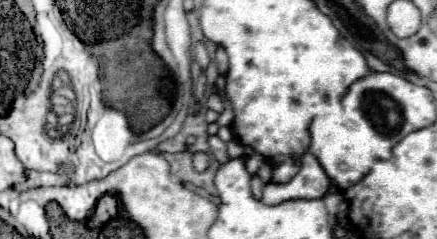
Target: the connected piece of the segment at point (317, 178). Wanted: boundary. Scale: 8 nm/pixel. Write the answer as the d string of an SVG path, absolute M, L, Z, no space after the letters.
M306 152L302 158L300 172L288 184L268 184L264 186L264 204L282 204L286 200L318 200L324 198L330 188L330 178L318 164L318 160Z

